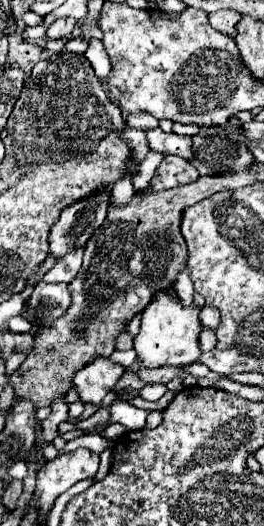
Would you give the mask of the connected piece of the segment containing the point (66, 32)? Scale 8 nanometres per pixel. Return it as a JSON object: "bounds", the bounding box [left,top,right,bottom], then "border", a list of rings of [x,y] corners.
{"bounds":[46,18,76,40],"border":[[[60,18],[60,20],[56,20],[56,22],[48,28],[46,36],[48,36],[50,40],[64,40],[64,38],[68,38],[68,36],[72,34],[74,26],[76,26],[76,20],[74,20],[74,18]]]}

